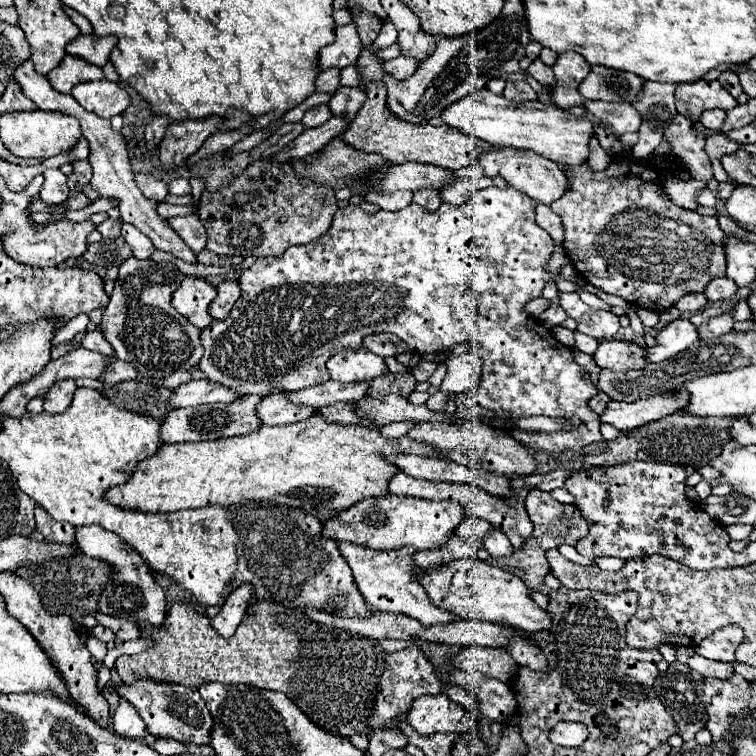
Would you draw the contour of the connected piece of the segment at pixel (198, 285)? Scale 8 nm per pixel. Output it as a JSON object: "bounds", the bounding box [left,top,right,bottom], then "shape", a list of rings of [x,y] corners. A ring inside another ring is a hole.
{"bounds":[172,276,216,330],"shape":[[[186,276],[172,296],[172,306],[196,328],[204,330],[212,320],[208,314],[210,302],[216,298],[216,288],[204,278]]]}

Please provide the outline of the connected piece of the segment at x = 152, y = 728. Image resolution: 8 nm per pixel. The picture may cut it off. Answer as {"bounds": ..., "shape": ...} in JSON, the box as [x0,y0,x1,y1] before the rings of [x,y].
{"bounds":[118,678,212,746],"shape":[[[148,678],[136,680],[132,686],[118,686],[118,694],[126,698],[140,714],[146,724],[146,730],[154,736],[170,736],[184,744],[210,746],[212,734],[212,714],[206,708],[206,702],[198,694],[196,688],[180,686],[180,684],[164,684]]]}

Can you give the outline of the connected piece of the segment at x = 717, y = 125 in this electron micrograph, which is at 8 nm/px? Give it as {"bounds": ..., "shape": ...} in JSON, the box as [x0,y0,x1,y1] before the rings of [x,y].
{"bounds":[700,110,726,132],"shape":[[[708,110],[708,112],[702,112],[700,124],[712,132],[718,132],[724,124],[724,116],[726,116],[724,110]]]}

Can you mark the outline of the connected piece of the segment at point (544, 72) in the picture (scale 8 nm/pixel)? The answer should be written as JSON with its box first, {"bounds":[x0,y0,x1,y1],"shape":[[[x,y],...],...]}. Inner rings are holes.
{"bounds":[526,58,556,88],"shape":[[[536,58],[536,60],[530,64],[530,68],[528,68],[526,72],[528,72],[532,78],[536,78],[542,86],[546,86],[546,88],[552,88],[552,86],[556,84],[556,78],[554,78],[552,68],[546,66],[546,64],[542,64],[540,58]]]}

